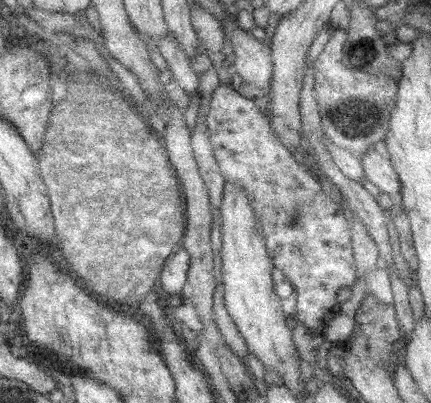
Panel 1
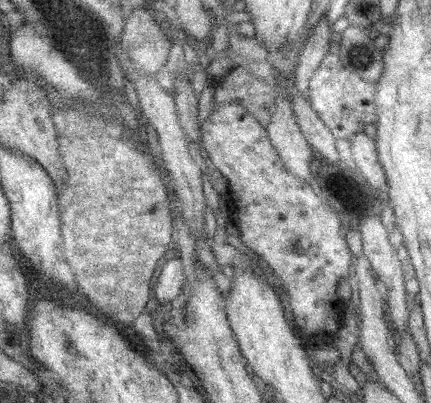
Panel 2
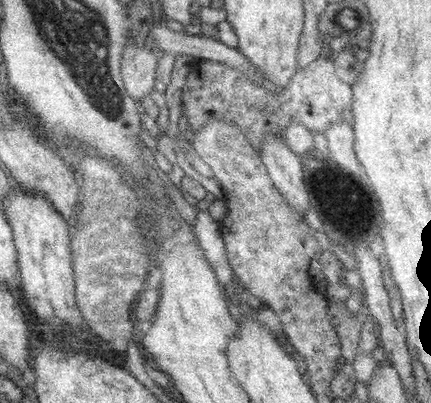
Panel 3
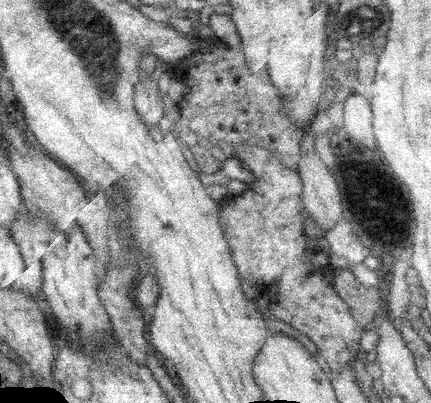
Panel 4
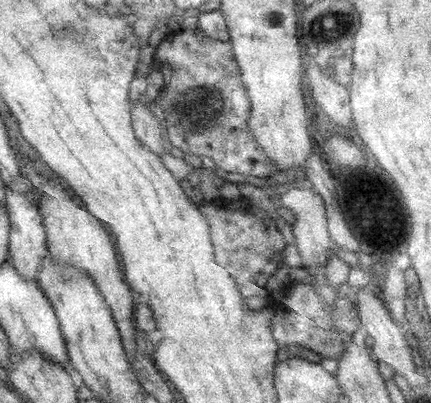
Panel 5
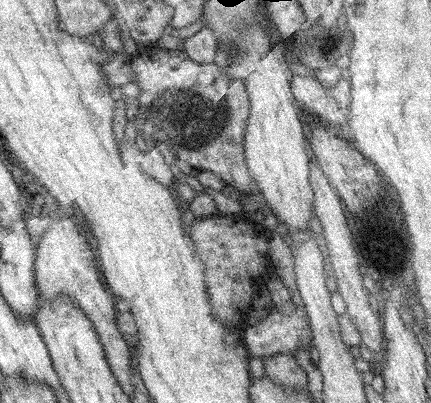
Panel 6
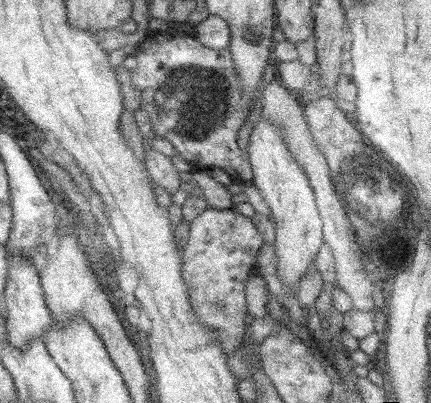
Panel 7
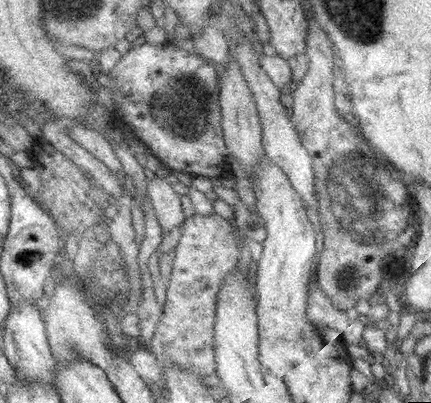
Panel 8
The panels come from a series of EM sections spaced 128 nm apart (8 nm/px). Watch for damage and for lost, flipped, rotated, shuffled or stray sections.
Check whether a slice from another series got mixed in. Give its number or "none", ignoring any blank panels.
none

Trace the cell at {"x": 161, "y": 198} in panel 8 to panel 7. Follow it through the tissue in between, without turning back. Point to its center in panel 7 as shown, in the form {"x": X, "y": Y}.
{"x": 163, "y": 169}

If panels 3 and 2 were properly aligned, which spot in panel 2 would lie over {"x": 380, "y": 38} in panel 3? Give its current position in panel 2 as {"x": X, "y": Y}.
{"x": 389, "y": 33}

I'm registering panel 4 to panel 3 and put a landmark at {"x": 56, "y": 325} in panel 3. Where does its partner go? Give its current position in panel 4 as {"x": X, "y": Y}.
{"x": 70, "y": 304}

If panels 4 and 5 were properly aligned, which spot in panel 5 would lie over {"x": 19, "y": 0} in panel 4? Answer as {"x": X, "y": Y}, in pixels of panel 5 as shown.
{"x": 7, "y": 10}

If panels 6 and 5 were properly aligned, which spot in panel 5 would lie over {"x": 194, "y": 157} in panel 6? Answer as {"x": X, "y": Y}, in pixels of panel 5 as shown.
{"x": 196, "y": 146}

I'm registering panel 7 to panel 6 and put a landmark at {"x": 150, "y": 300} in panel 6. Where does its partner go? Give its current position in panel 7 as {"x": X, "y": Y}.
{"x": 152, "y": 290}

